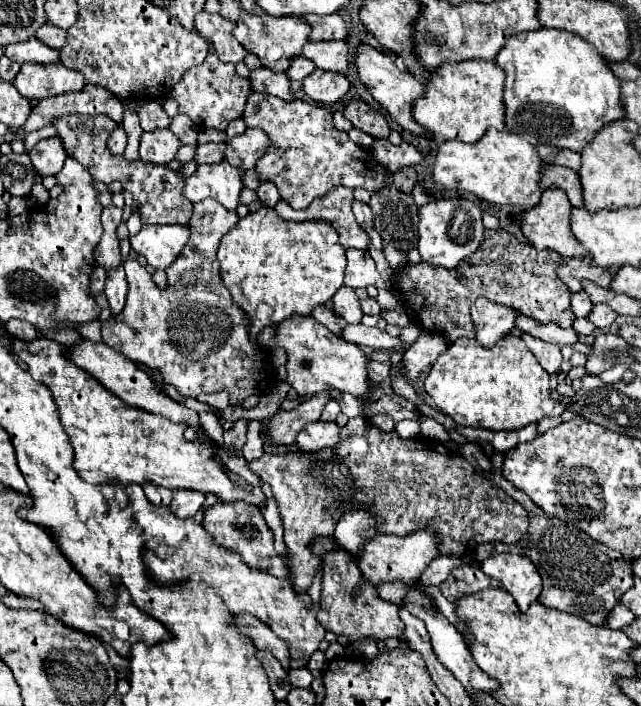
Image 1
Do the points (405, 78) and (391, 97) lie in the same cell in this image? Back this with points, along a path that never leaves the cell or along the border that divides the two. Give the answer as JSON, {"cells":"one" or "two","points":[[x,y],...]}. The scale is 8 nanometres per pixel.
{"cells":"one","points":[[399,89]]}

